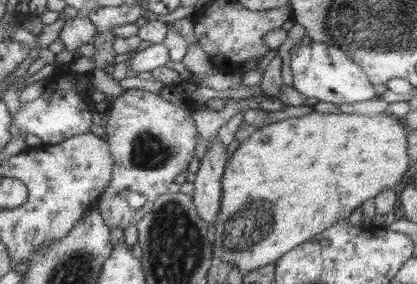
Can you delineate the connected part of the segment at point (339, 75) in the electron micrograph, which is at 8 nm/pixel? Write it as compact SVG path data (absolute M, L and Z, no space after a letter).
M311 41L308 45L301 45L290 54L289 66L292 70L292 87L309 98L331 104L351 104L351 102L365 102L377 98L374 84L369 80L367 73L349 56L348 52L335 44Z

